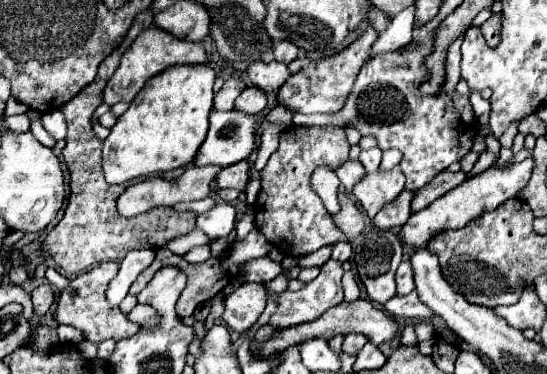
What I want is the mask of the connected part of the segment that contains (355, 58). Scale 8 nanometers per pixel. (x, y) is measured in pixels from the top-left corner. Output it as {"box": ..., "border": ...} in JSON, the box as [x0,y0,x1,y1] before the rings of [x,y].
{"box":[278,26,378,114],"border":[[[370,26],[364,36],[360,36],[354,44],[350,44],[344,52],[332,56],[332,58],[324,58],[318,62],[310,62],[308,66],[304,66],[298,74],[292,74],[290,80],[278,90],[278,104],[294,110],[294,112],[302,112],[302,114],[318,114],[318,112],[338,112],[344,106],[344,100],[366,60],[366,56],[370,54],[370,44],[374,44],[374,40],[378,38],[376,30]]]}

